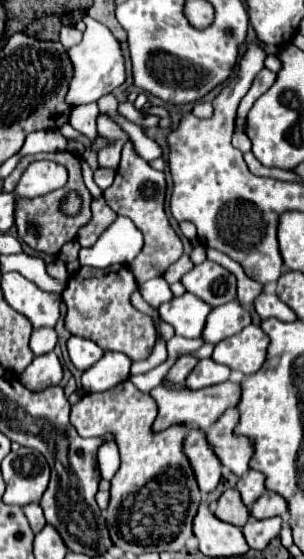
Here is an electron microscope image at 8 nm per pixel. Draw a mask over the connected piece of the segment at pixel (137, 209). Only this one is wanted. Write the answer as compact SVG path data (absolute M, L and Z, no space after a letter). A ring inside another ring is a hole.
M128 141L122 149L122 159L116 169L116 181L104 191L106 203L114 209L116 215L124 215L134 221L134 225L144 233L144 247L138 257L128 263L138 285L148 279L164 275L164 271L182 257L182 241L176 231L170 227L170 221L164 213L164 195L166 195L166 179L162 171L154 171L144 159L134 153L132 143Z

